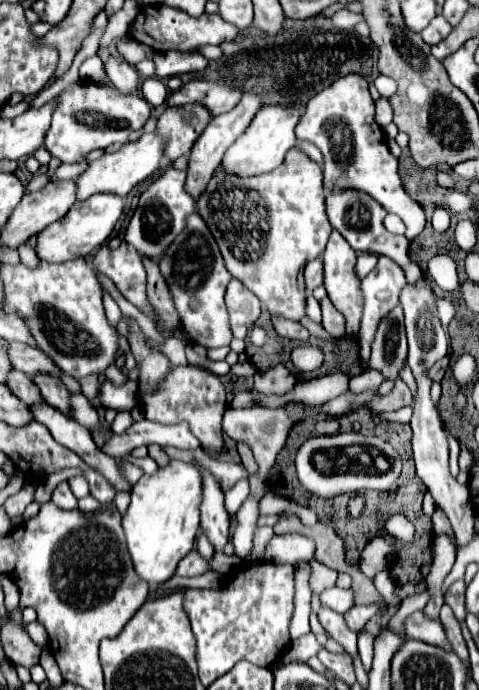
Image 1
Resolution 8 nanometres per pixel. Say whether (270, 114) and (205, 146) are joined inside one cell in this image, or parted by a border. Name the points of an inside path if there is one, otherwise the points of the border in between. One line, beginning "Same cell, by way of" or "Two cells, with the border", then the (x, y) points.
Two cells, with the border (221, 166), (226, 151), (241, 136), (244, 136), (246, 129), (252, 124), (252, 119), (263, 105)

